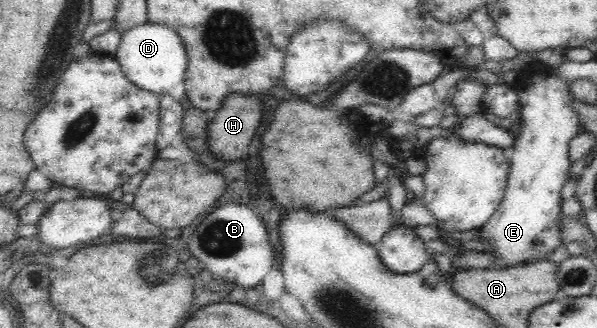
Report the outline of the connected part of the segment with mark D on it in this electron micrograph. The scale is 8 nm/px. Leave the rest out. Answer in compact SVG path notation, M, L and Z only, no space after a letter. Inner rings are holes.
M148 22L130 28L121 35L114 57L124 76L137 88L161 96L169 94L176 101L180 101L185 93L184 77L186 73L186 50L180 36L164 24L150 24Z

